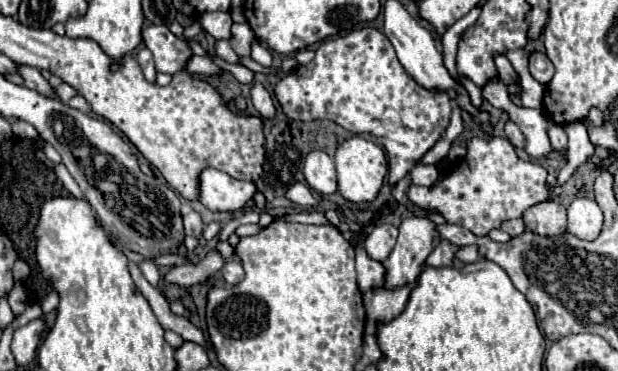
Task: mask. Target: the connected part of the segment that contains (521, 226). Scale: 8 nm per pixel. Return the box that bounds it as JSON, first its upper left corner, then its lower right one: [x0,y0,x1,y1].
[501,218,527,236]

